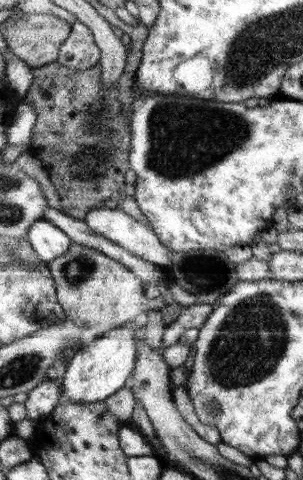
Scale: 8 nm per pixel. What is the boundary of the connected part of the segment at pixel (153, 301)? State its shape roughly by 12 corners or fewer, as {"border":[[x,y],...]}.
{"border":[[71,241],[46,265],[60,306],[99,332],[132,325],[164,300],[134,272]]}

